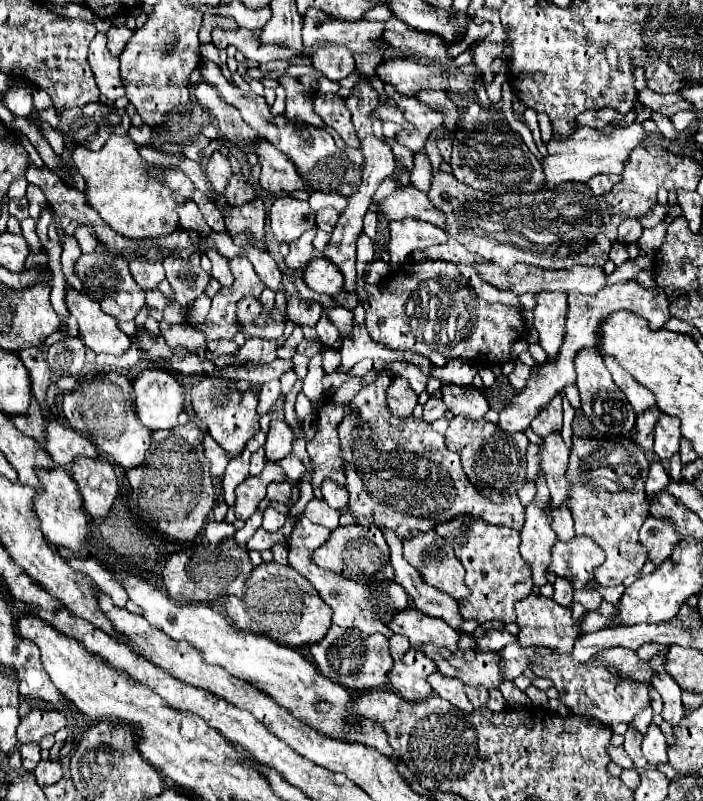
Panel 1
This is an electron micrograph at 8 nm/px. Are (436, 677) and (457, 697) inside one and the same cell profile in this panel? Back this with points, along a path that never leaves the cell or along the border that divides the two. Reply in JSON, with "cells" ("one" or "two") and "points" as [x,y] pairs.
{"cells":"one","points":[[445,684]]}

